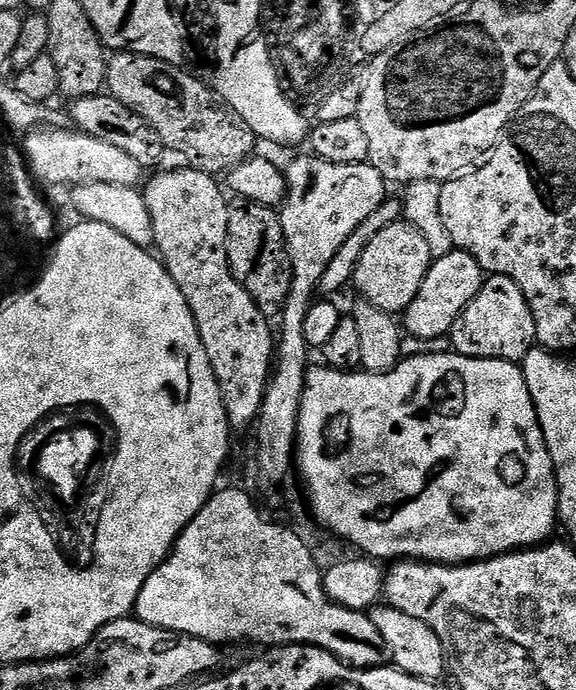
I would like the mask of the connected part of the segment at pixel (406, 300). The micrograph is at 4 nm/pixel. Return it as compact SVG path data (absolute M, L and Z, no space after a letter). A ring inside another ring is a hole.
M391 224L371 240L366 250L362 250L362 258L358 258L356 267L354 288L360 291L359 295L363 299L378 309L391 314L402 314L410 302L414 302L433 259L430 246L426 246L426 238L422 238L422 234L418 234L418 230L414 230L411 224Z

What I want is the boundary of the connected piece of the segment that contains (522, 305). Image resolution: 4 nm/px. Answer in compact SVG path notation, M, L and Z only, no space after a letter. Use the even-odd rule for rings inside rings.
M489 275L478 294L468 305L466 310L454 322L450 333L452 347L460 356L468 356L471 360L511 360L523 361L524 356L536 344L536 331L534 330L534 314L518 286L505 276Z

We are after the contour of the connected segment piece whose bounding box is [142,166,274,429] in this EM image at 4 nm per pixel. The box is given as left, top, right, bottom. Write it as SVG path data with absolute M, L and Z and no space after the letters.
M181 166L173 172L159 172L157 171L155 173L157 176L148 185L145 183L142 188L144 205L152 223L155 251L165 270L170 274L170 278L174 278L178 290L182 290L182 298L186 298L194 314L194 322L198 326L202 346L206 346L206 358L210 358L210 366L222 390L229 425L233 429L251 429L260 412L264 390L272 374L274 328L268 325L269 317L264 309L257 306L254 298L250 298L250 294L246 294L246 290L232 277L232 271L228 265L229 197L221 185L221 189L216 185L215 175L200 172L197 168Z

